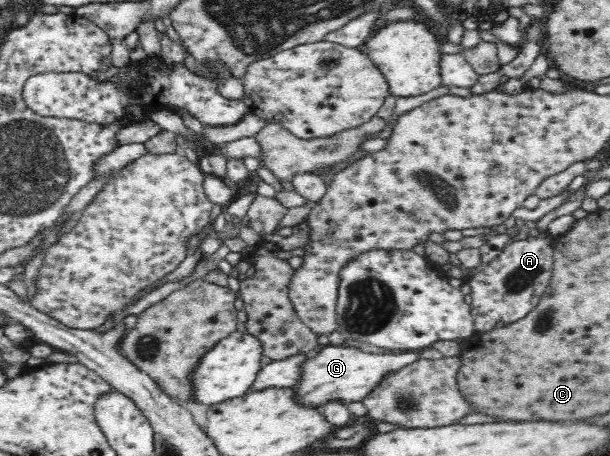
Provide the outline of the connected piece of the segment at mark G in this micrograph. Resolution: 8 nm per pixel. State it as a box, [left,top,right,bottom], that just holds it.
[293,344,421,409]

